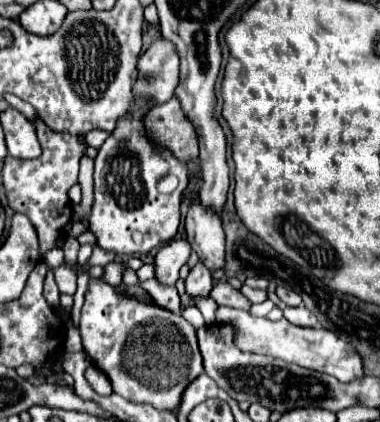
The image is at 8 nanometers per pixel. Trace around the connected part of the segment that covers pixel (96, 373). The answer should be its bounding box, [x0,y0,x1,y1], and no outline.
[86,366,112,396]

